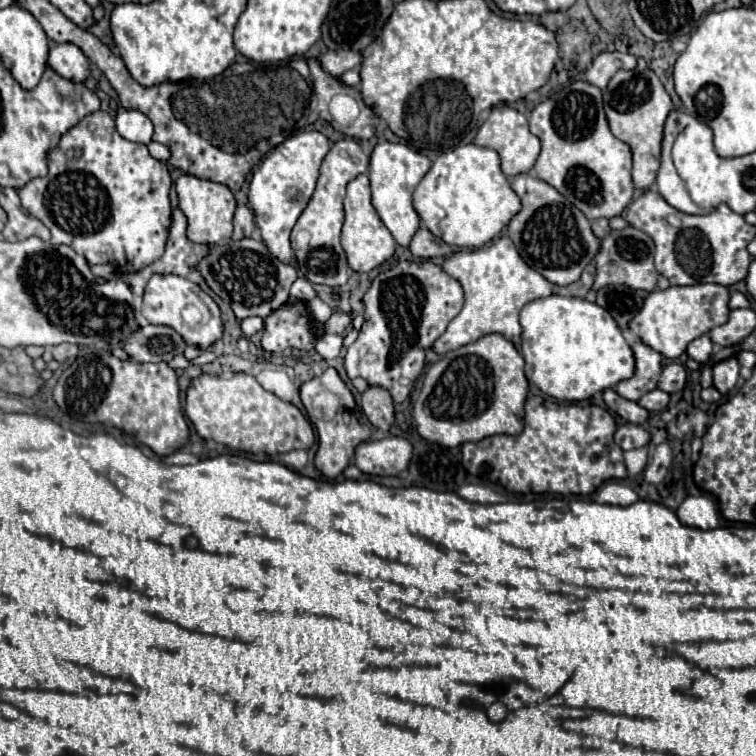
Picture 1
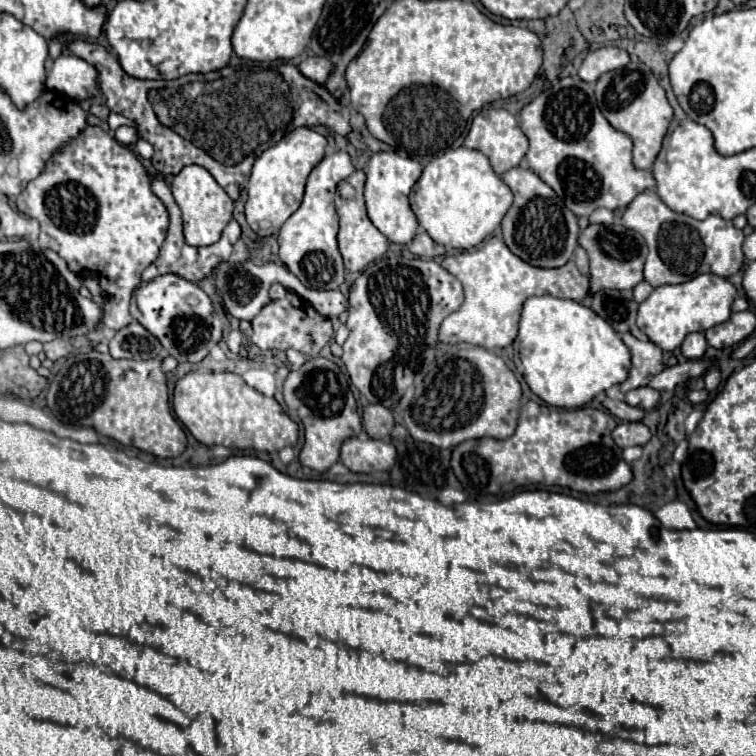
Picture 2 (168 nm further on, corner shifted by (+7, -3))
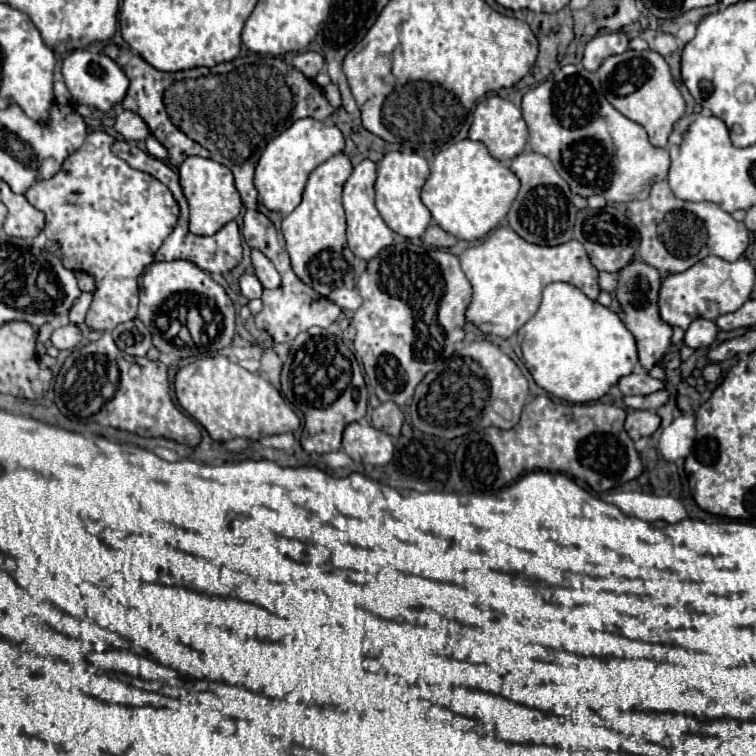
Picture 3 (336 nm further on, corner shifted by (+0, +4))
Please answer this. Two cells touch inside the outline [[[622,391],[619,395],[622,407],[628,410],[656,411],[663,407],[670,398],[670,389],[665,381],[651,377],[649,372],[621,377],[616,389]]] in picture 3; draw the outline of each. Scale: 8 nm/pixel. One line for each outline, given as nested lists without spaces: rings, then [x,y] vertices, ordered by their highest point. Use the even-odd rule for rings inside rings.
[[[632,372],[631,375],[621,377],[616,384],[616,389],[620,388],[622,391],[619,395],[623,396],[638,396],[638,395],[650,395],[656,393],[662,389],[668,388],[668,384],[665,381],[659,381],[651,377],[649,372],[637,374]]]
[[[665,388],[650,395],[623,396],[621,405],[628,410],[656,411],[667,403],[670,393],[670,389]]]

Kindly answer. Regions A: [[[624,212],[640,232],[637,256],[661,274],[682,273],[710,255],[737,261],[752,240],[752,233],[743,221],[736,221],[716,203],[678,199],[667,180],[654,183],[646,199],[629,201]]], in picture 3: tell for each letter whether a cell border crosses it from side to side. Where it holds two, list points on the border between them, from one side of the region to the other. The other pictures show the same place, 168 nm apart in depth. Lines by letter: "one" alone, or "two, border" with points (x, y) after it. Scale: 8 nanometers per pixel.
A: one

